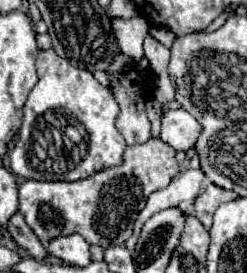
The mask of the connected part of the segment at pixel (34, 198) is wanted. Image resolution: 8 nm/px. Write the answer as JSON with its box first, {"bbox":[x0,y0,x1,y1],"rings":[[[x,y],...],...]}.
{"bbox":[19,138,179,248],"rings":[[[151,138],[145,144],[127,146],[127,150],[123,154],[123,164],[101,170],[89,178],[77,180],[77,182],[33,182],[33,180],[25,180],[19,186],[19,212],[25,216],[25,222],[29,224],[29,228],[37,234],[37,238],[43,244],[47,244],[49,240],[53,240],[57,236],[65,236],[65,234],[81,234],[89,244],[99,244],[103,248],[123,244],[131,236],[133,222],[135,222],[137,214],[145,208],[149,194],[165,188],[177,172],[179,172],[179,164],[175,160],[175,150],[171,146],[167,146],[165,142]]]}

